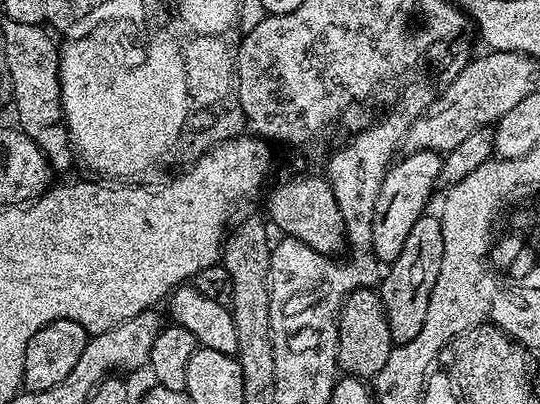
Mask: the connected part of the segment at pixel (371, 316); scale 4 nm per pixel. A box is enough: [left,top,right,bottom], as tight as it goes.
[338,287,393,381]

